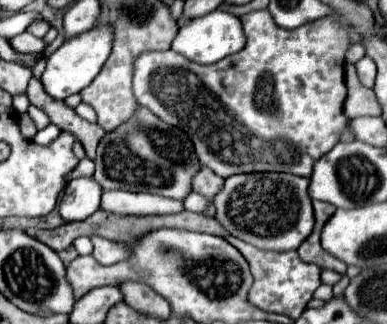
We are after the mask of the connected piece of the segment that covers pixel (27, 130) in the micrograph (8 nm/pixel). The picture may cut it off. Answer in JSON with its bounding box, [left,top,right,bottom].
[18,114,36,140]

